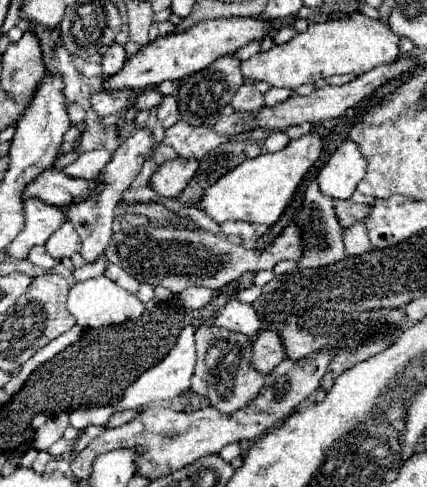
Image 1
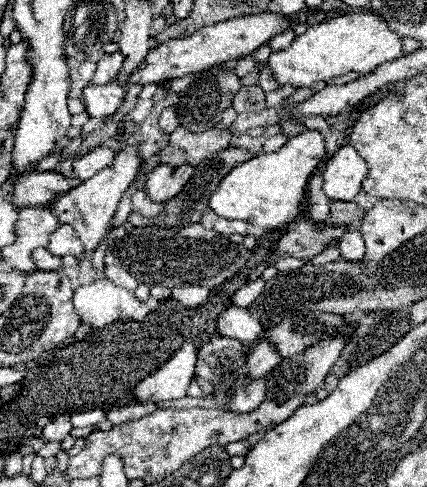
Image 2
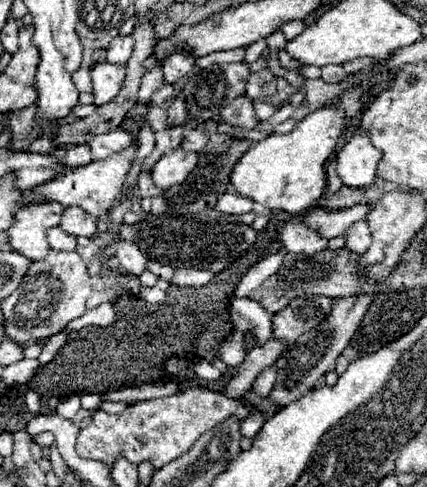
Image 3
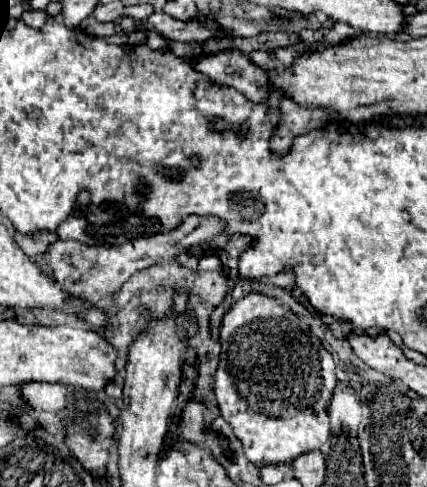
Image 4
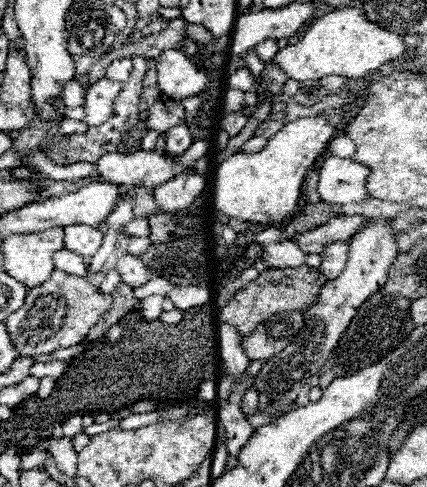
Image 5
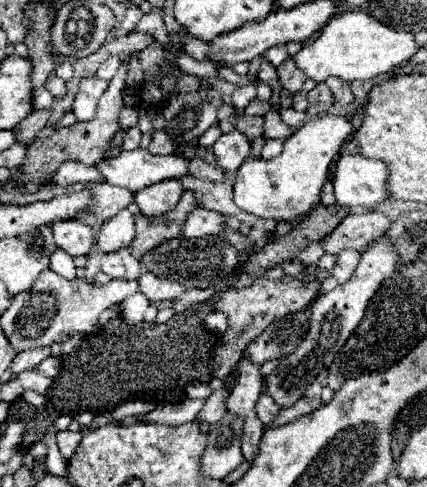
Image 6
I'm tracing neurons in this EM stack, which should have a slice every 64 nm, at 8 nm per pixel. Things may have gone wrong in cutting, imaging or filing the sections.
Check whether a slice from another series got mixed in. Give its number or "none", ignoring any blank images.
4

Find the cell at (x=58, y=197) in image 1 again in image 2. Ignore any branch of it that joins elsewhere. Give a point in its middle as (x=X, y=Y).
(x=36, y=188)

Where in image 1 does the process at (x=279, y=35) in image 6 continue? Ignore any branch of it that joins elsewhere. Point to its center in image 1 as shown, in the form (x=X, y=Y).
(x=177, y=56)

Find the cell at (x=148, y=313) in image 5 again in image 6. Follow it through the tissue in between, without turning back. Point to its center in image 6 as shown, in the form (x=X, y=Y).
(x=133, y=310)

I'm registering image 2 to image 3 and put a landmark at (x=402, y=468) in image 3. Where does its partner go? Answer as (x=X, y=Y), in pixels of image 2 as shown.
(x=395, y=483)

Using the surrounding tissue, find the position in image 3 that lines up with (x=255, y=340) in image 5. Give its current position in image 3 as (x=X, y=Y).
(x=277, y=324)

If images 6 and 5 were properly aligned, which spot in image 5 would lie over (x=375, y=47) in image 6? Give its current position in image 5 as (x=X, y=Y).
(x=367, y=47)

